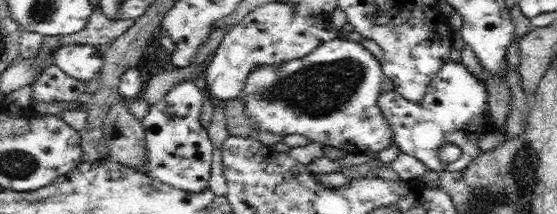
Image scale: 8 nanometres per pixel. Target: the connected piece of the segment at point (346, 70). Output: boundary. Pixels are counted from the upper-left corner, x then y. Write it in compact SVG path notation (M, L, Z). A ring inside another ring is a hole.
M338 36L320 44L303 58L295 58L279 66L255 66L245 80L240 98L246 103L250 122L262 133L284 137L299 134L307 137L310 142L335 146L351 155L366 155L368 150L377 153L395 142L393 130L378 106L383 76L381 63L373 53L369 53L359 41Z

